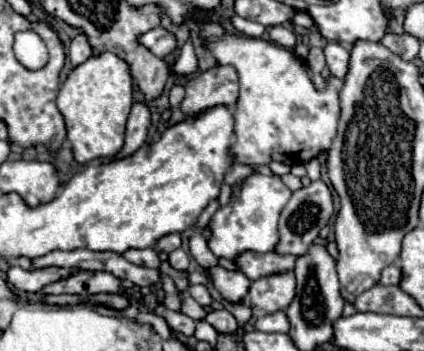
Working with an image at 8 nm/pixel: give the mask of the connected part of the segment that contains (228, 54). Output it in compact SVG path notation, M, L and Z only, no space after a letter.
M211 18L193 22L199 24L197 34L217 64L237 70L239 98L234 113L235 144L231 146L235 162L249 166L283 162L295 166L331 148L335 126L339 124L339 90L343 80L331 76L325 92L319 92L309 76L309 66L293 50L269 40L231 34Z

